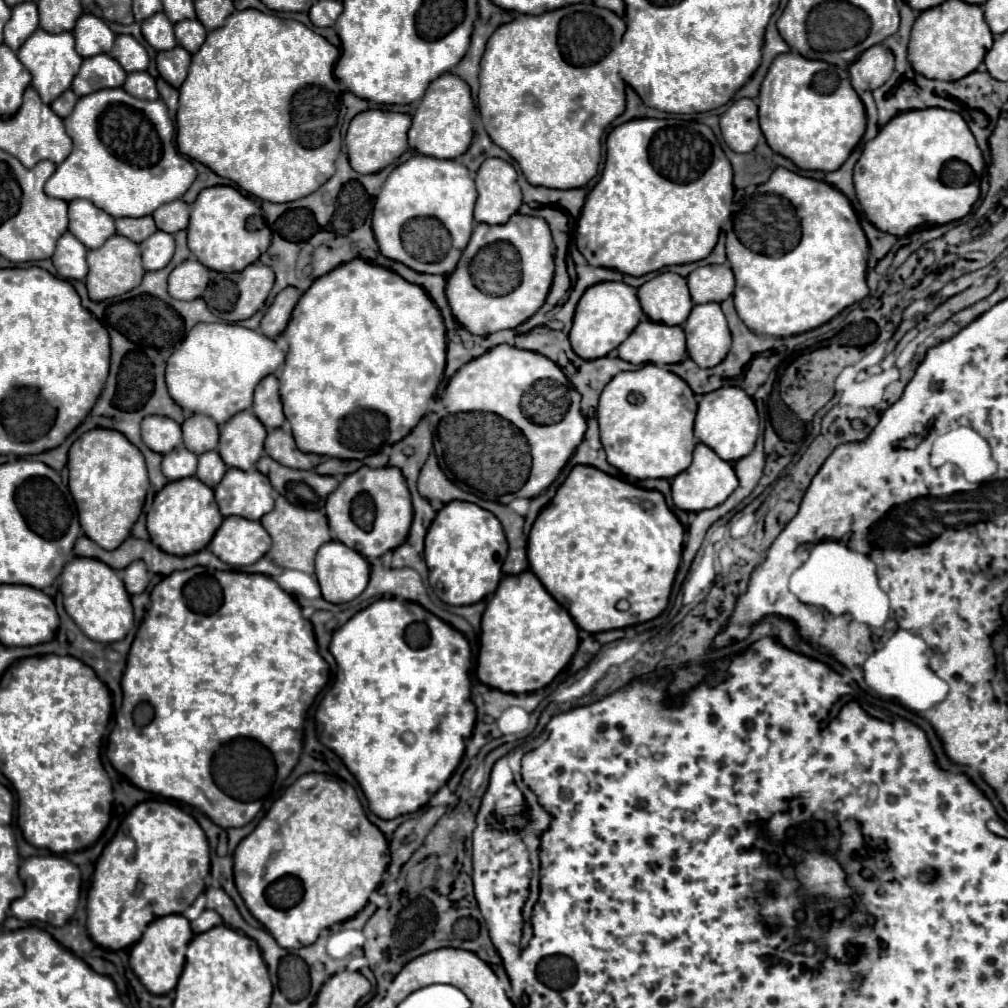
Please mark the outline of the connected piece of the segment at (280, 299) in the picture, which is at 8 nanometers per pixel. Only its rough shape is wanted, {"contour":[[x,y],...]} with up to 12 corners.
{"contour":[[284,288],[266,310],[260,332],[278,338],[284,332],[300,290]]}

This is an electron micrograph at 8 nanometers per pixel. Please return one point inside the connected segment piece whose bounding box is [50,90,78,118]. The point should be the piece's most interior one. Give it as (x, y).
(63, 105)

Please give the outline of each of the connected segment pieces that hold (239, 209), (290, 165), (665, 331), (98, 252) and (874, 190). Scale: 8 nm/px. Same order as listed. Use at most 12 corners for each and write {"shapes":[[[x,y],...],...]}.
{"shapes":[[[204,188],[188,248],[206,268],[240,272],[270,246],[254,200]],[[234,12],[192,56],[178,150],[294,202],[336,170],[338,48]],[[644,320],[616,348],[630,364],[686,358],[680,326]],[[114,234],[88,250],[86,288],[102,302],[144,276],[136,242]],[[908,110],[854,186],[878,230],[964,218],[982,150],[958,112]]]}

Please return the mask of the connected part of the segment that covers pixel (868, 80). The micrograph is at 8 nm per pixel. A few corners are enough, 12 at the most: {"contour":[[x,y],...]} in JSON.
{"contour":[[884,44],[850,66],[856,92],[876,90],[892,76],[894,54]]}

